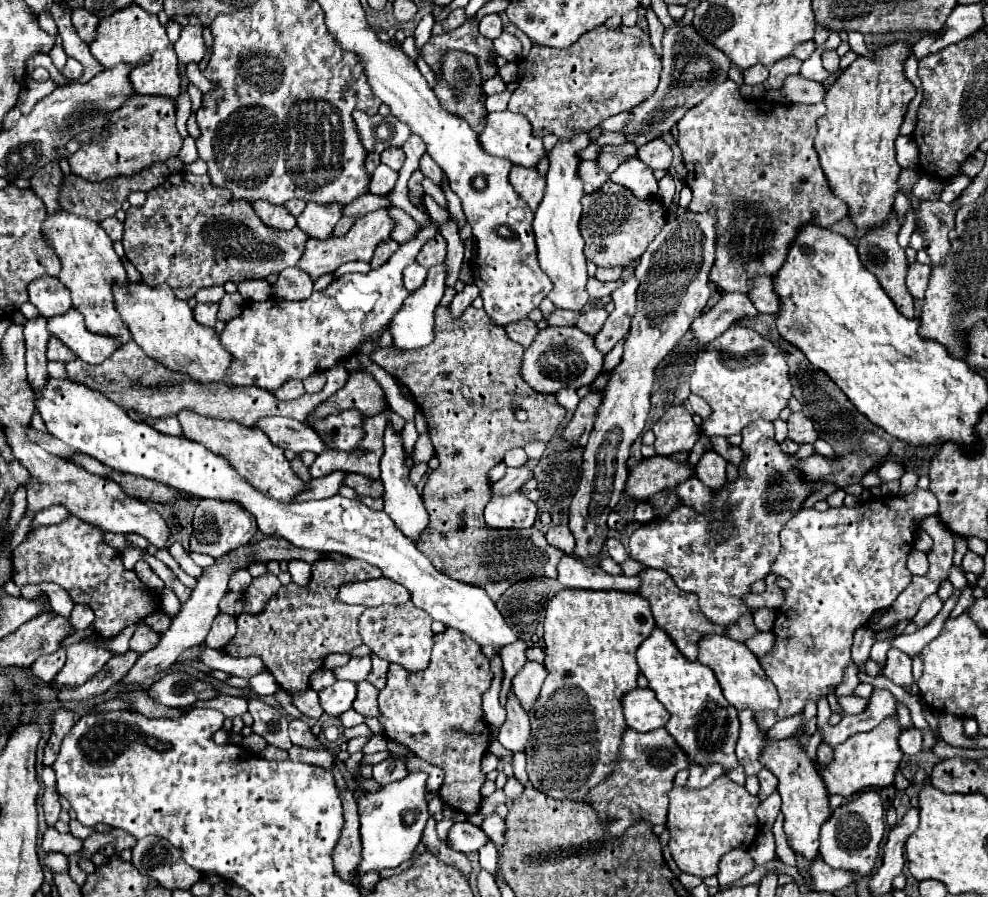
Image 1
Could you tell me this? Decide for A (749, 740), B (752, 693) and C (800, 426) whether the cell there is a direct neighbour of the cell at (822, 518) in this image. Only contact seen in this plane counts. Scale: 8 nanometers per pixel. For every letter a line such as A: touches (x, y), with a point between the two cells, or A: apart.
A: touches (757, 723)
B: touches (773, 684)
C: apart

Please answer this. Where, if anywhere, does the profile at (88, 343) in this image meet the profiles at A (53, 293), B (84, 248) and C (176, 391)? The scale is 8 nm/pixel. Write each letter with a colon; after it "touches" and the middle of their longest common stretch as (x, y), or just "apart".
A: touches (60, 314)
B: touches (91, 330)
C: touches (100, 362)

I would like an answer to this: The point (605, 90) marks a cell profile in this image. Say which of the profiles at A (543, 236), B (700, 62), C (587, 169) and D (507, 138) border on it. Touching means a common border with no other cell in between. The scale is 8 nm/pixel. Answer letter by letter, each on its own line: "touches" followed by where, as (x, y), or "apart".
A: touches (573, 133)
B: touches (655, 89)
C: apart
D: touches (528, 119)

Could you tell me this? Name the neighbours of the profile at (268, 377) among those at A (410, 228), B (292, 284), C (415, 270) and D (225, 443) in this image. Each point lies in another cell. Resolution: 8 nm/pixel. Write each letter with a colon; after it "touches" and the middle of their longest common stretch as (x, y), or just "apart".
A: touches (413, 239)
B: touches (293, 299)
C: touches (402, 276)
D: apart

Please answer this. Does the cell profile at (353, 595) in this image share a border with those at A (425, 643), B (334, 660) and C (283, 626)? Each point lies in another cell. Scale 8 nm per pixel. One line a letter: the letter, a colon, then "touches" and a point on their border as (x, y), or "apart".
A: touches (388, 604)
B: apart
C: touches (355, 581)

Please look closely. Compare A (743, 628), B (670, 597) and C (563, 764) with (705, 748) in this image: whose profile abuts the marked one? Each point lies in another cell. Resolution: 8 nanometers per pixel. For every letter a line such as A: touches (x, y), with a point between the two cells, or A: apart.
A: apart
B: touches (674, 644)
C: touches (637, 649)

